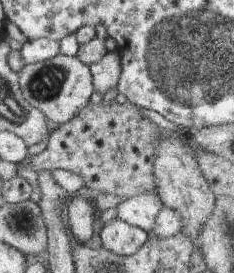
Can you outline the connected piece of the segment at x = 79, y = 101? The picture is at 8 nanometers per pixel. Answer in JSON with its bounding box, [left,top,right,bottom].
[19,54,95,126]

